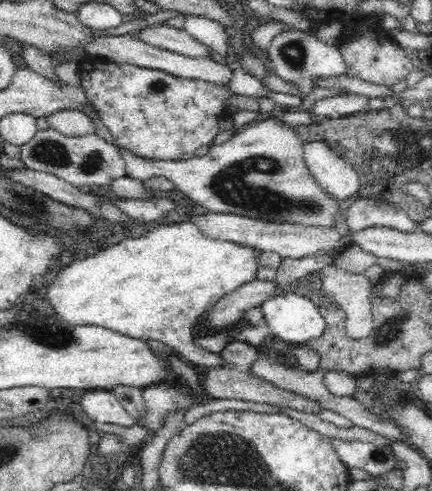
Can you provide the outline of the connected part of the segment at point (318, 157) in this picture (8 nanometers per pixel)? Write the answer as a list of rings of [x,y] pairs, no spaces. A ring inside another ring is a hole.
[[[313,141],[303,144],[303,158],[320,188],[332,195],[332,199],[340,200],[344,206],[344,201],[360,191],[357,172],[326,142]]]

